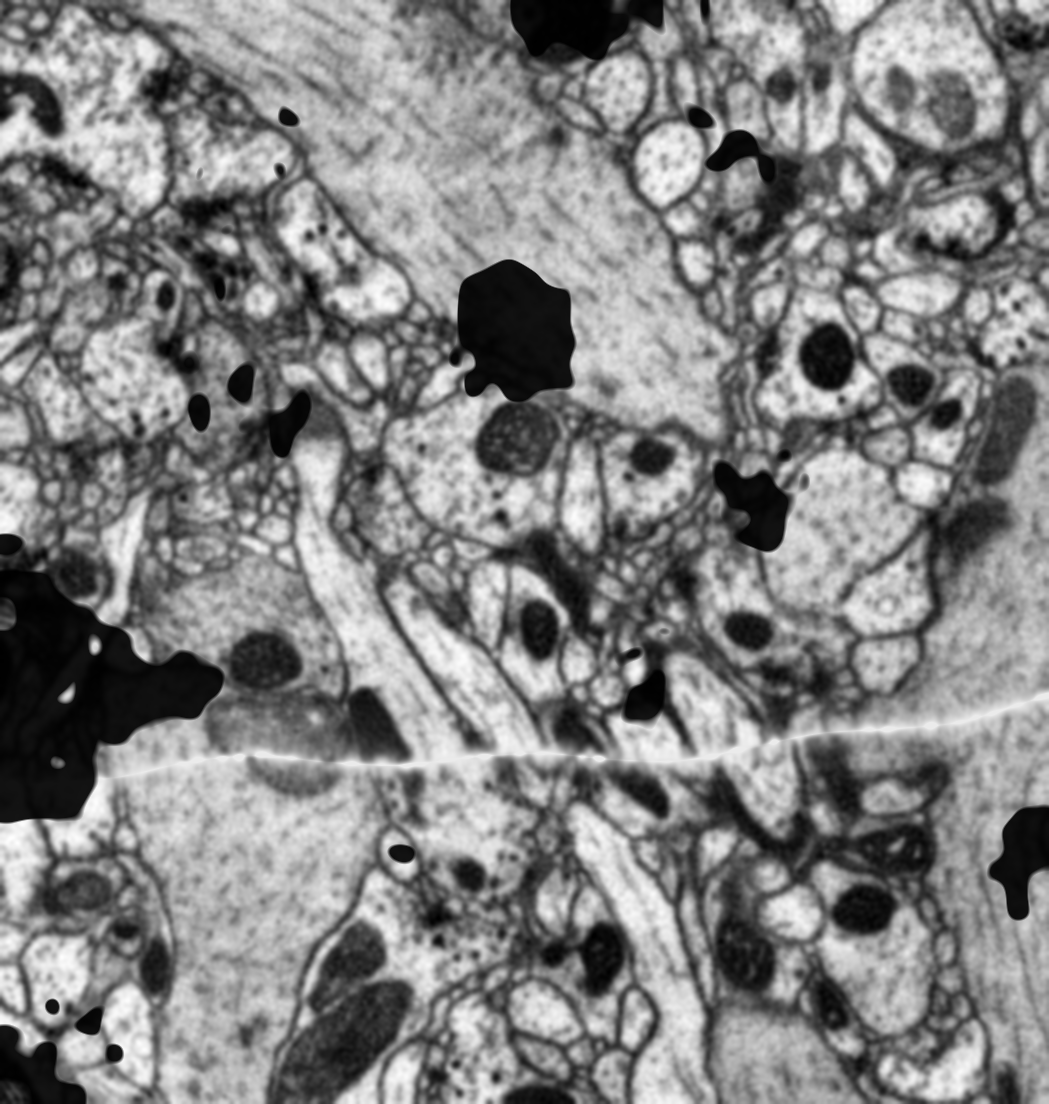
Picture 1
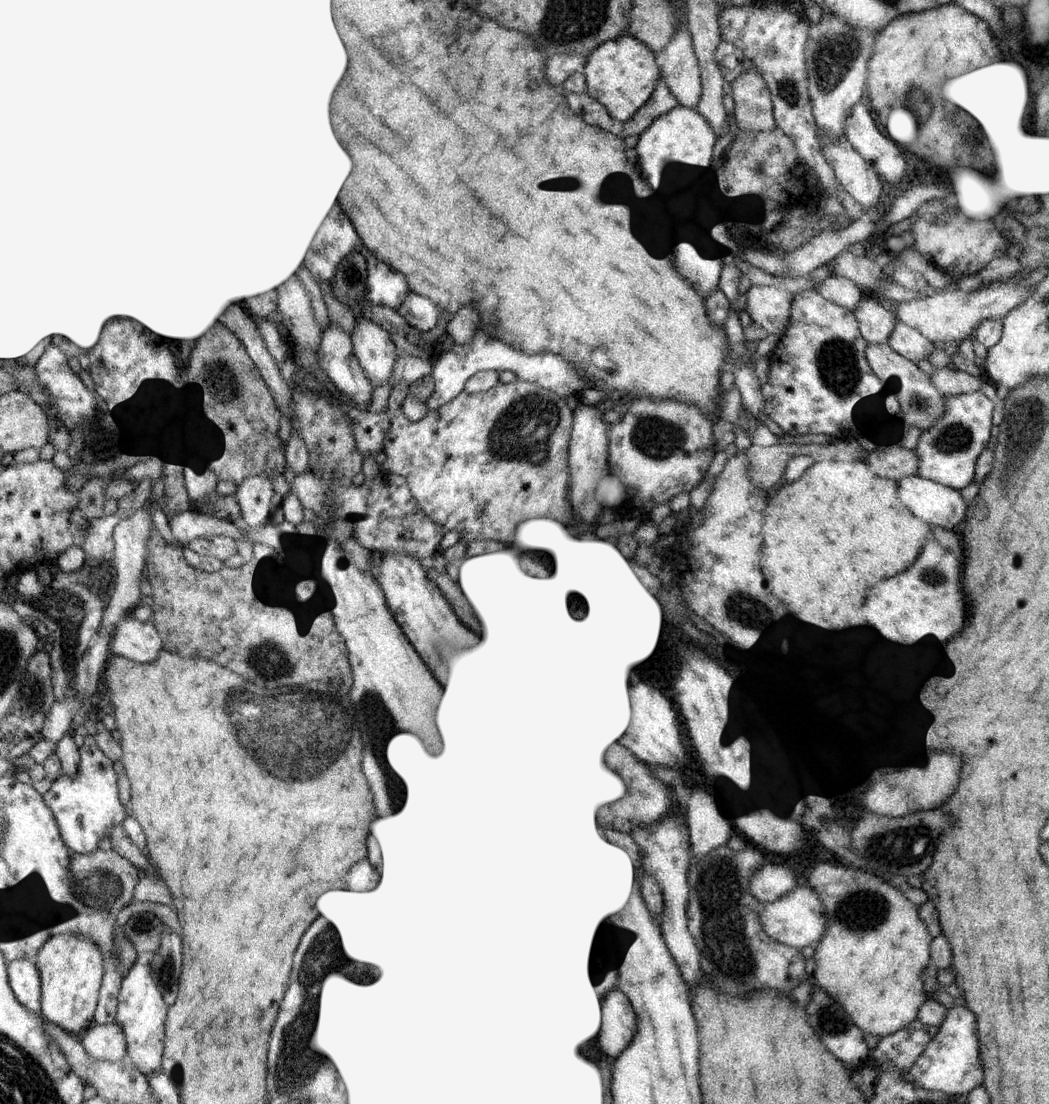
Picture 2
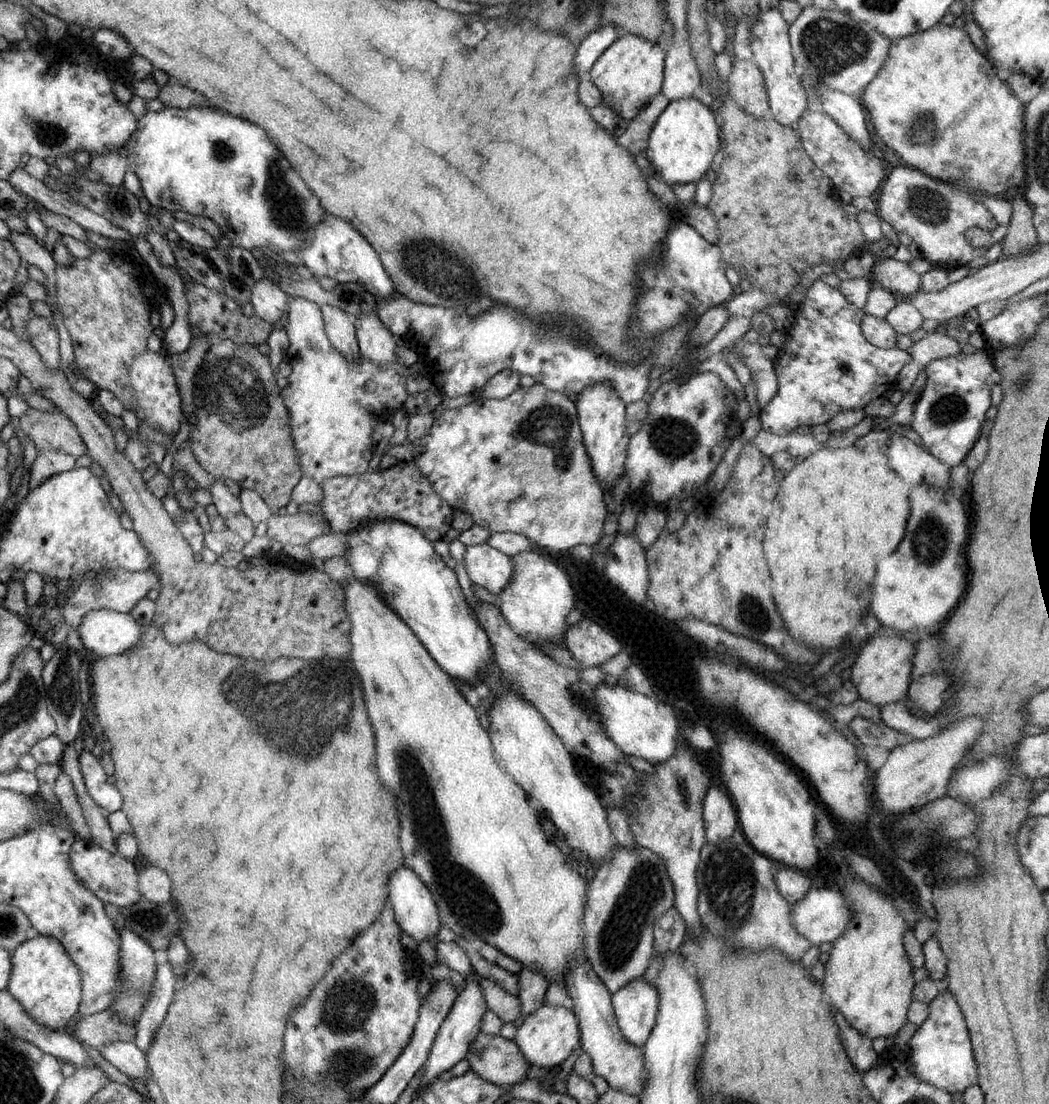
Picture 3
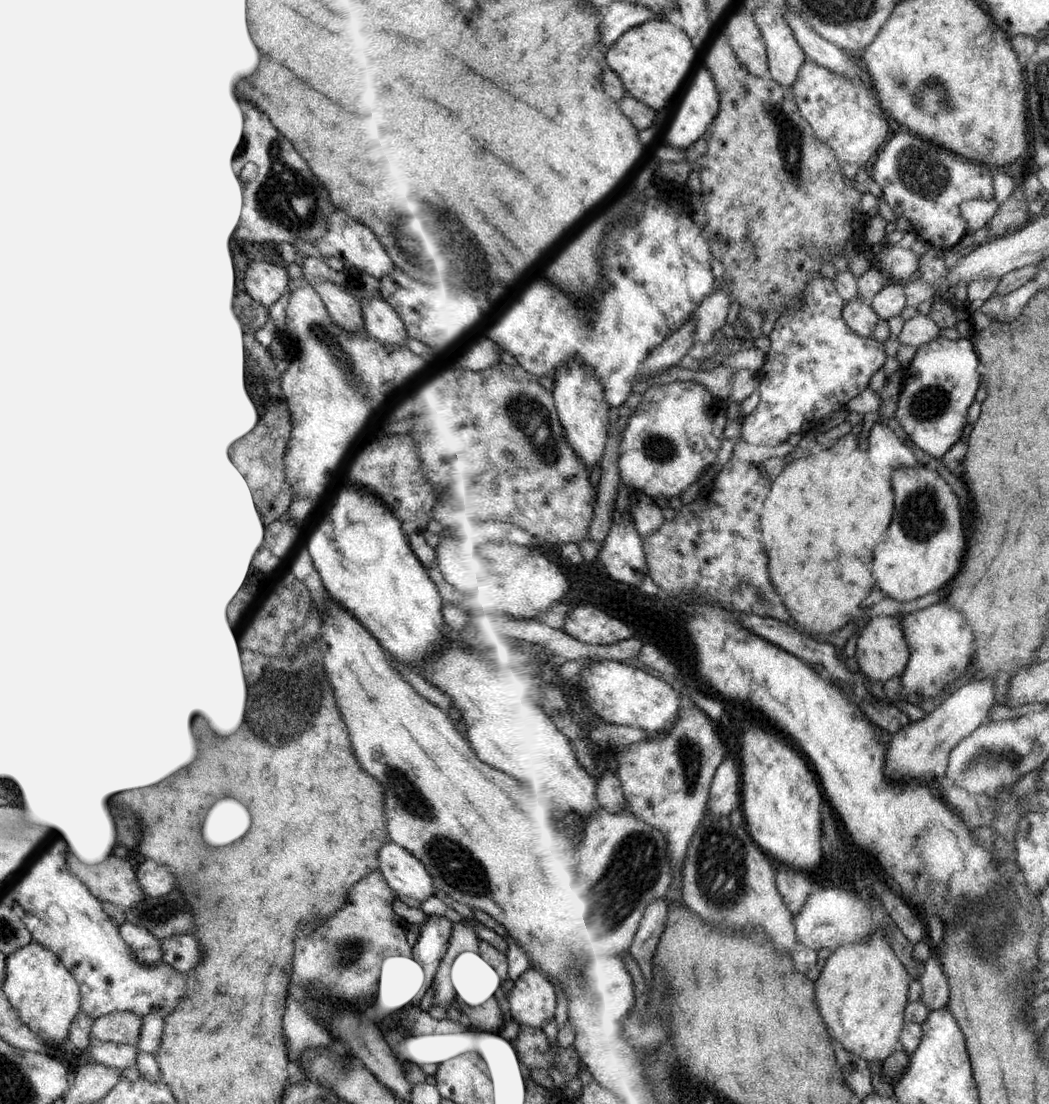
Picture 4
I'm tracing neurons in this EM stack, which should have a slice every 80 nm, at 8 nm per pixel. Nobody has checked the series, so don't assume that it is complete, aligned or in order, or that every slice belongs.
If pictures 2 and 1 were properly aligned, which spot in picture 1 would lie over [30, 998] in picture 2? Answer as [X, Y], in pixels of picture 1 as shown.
[12, 1000]

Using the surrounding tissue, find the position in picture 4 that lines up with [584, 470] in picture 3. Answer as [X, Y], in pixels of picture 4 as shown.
[567, 469]

